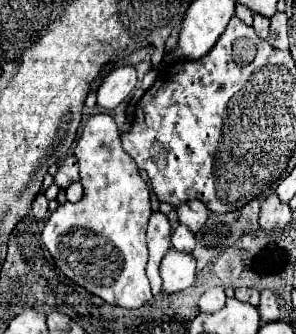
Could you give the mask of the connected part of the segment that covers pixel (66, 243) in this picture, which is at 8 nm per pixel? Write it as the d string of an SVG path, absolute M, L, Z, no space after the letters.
M110 114L88 118L74 154L80 164L84 196L76 204L60 204L50 214L42 240L56 266L76 284L108 304L140 308L152 298L146 278L146 224L152 212L148 184L140 176L136 162L122 150L118 126Z

